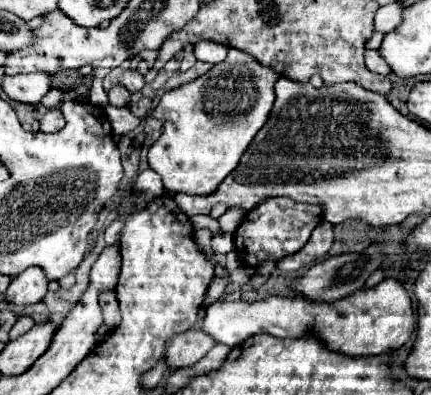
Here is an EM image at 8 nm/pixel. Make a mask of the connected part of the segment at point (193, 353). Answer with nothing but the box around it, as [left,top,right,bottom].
[165,330,215,368]

